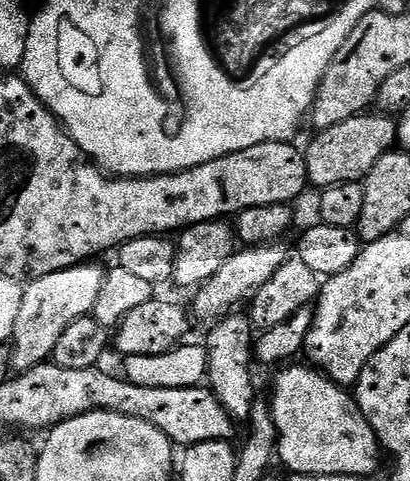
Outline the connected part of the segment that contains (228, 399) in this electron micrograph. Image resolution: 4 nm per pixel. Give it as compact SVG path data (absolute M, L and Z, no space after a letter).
M232 312L227 317L210 327L205 341L207 352L207 376L209 389L215 393L221 408L229 412L231 421L236 424L250 423L253 404L257 401L255 382L251 379L253 351L255 349L256 331L251 325L250 317L243 312Z

